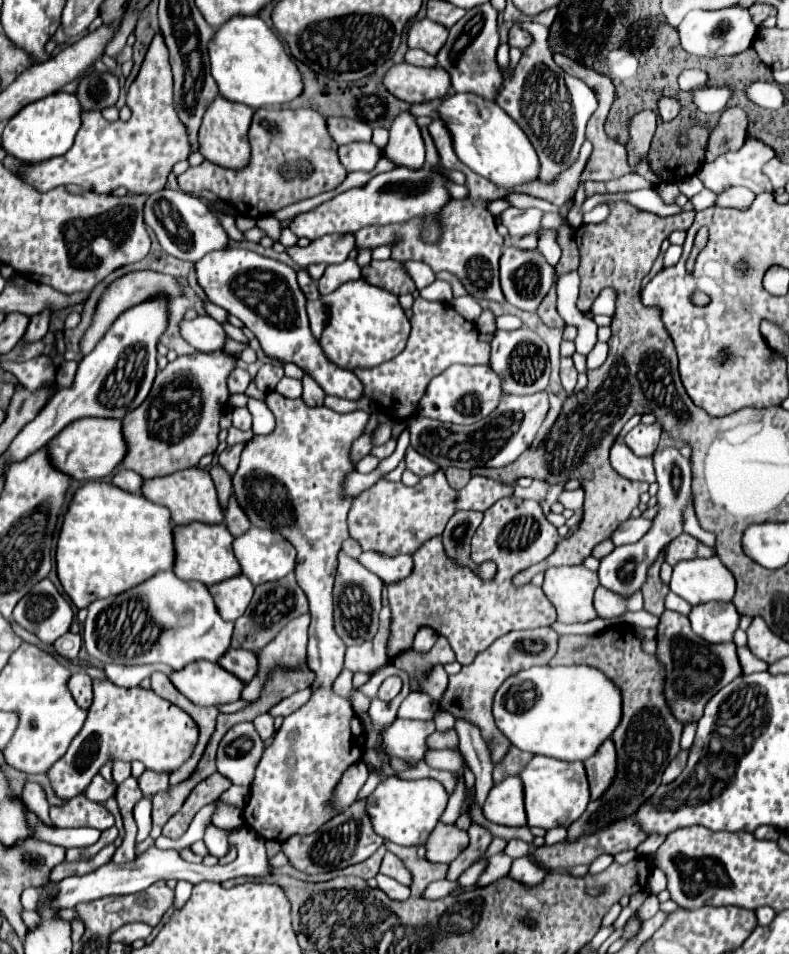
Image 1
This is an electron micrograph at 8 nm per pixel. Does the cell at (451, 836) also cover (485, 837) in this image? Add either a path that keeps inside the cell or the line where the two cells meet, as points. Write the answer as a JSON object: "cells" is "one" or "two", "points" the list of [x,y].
{"cells":"two","points":[[448,865],[453,860],[456,860],[459,854],[469,845],[468,831]]}

